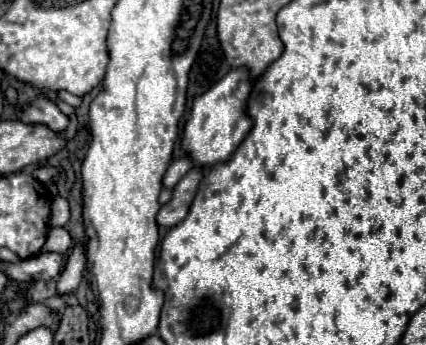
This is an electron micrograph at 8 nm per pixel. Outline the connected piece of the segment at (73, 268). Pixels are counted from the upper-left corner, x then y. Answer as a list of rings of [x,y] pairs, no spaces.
[[[73,247],[73,253],[59,277],[57,291],[59,293],[71,293],[79,287],[85,271],[85,249],[83,247]]]

